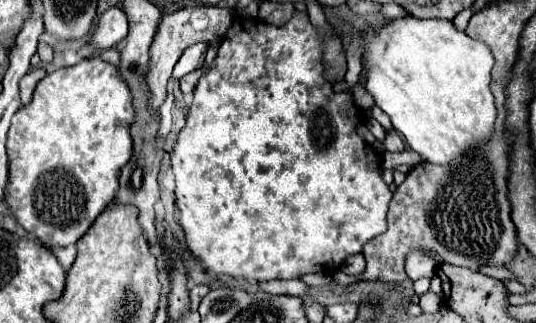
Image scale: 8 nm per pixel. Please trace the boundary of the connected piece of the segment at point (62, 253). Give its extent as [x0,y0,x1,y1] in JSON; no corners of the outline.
[51,245,77,271]

